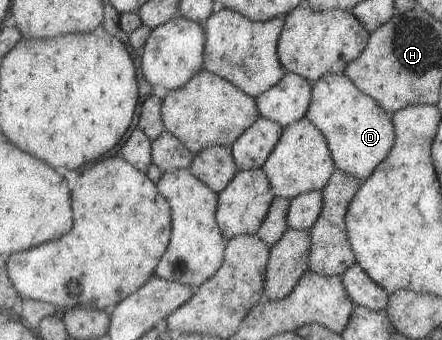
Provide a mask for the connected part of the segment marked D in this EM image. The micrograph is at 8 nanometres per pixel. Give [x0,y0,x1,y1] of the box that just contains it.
[305,73,395,181]

